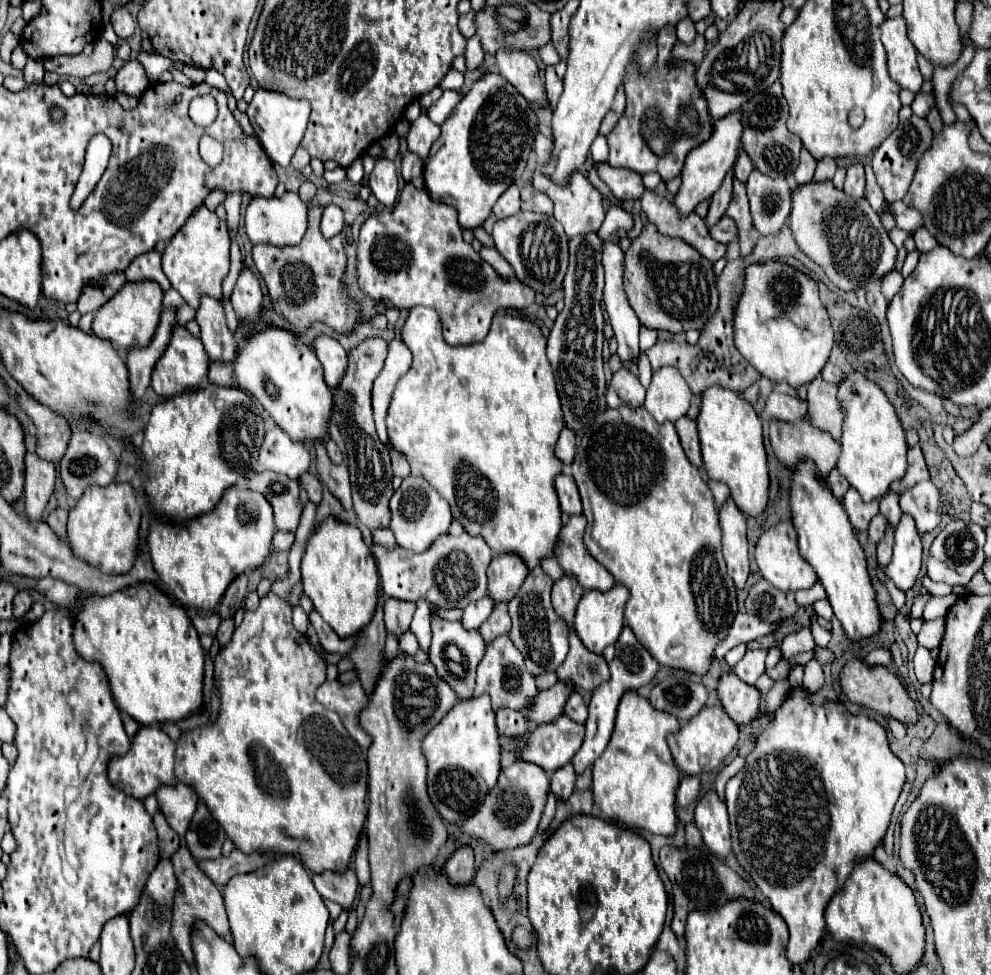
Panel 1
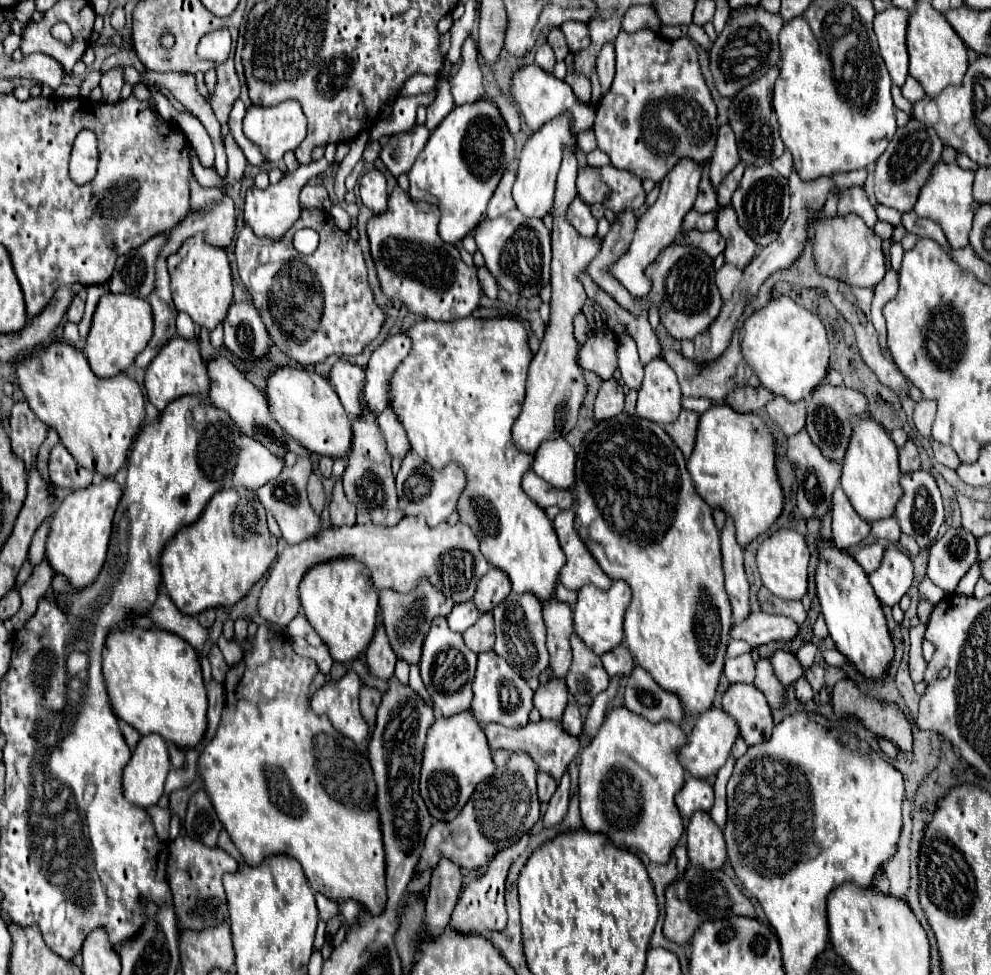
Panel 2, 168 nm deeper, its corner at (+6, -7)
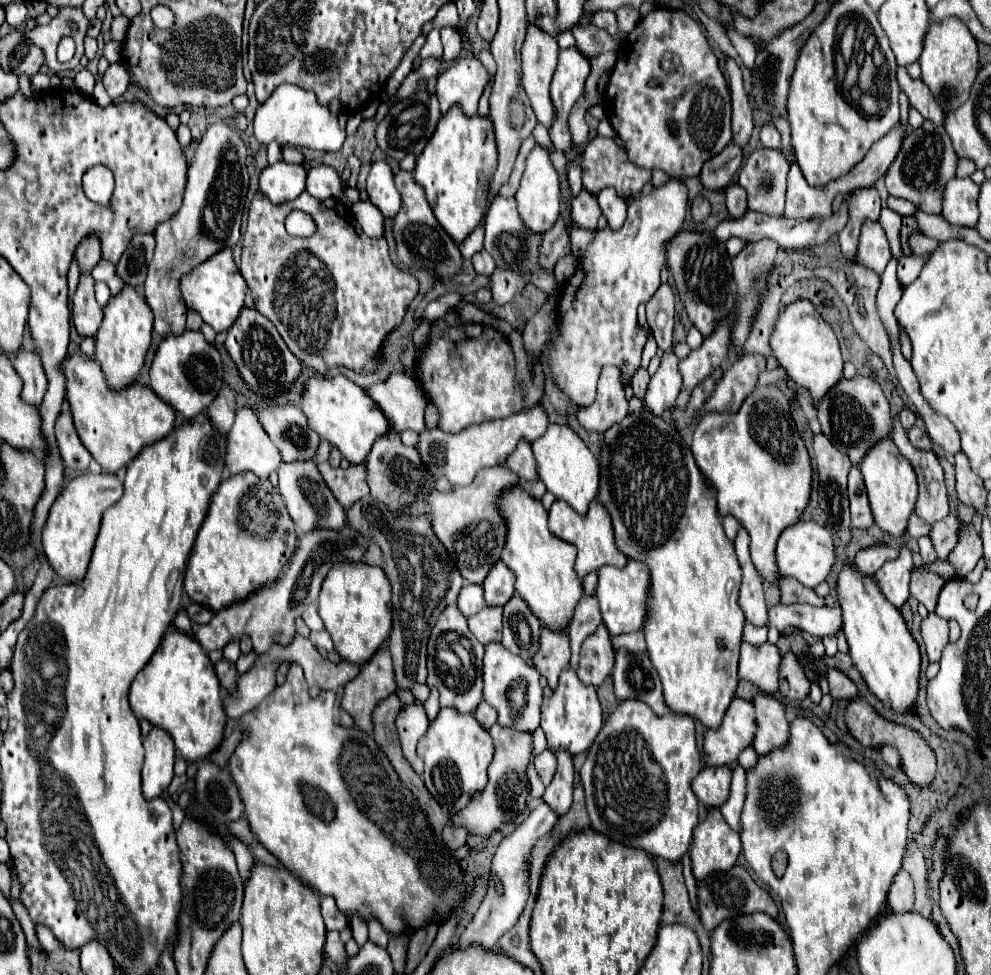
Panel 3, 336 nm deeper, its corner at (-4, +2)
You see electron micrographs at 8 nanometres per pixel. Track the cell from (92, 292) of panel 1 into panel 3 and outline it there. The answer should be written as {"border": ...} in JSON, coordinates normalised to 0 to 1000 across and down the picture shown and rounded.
{"border":[[[82,283],[80,295],[74,306],[74,332],[82,345],[96,345],[104,328],[104,318],[96,310],[94,291],[96,289],[92,283]]]}

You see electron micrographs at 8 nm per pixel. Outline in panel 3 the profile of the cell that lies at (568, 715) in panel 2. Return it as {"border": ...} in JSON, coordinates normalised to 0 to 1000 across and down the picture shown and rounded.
{"border":[[[578,685],[570,687],[566,691],[566,697],[564,697],[564,704],[562,708],[558,710],[556,716],[550,716],[548,718],[548,730],[546,730],[546,747],[552,755],[552,761],[554,761],[554,767],[570,767],[574,769],[578,775],[592,769],[600,755],[604,753],[608,745],[608,738],[606,738],[606,724],[604,724],[604,716],[602,716],[602,710],[600,706],[594,706],[590,704]]]}

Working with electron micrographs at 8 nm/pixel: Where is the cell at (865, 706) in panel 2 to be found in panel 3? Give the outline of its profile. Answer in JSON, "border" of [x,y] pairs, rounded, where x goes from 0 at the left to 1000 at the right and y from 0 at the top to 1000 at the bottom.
{"border":[[[869,714],[857,718],[855,728],[853,728],[853,741],[857,751],[871,763],[871,765],[903,765],[909,773],[909,786],[913,788],[915,796],[919,798],[919,802],[923,802],[925,806],[935,806],[941,796],[943,796],[943,771],[939,771],[939,765],[925,753],[919,751],[915,745],[907,745],[899,738],[893,738],[887,730],[883,730],[883,726],[879,726]]]}

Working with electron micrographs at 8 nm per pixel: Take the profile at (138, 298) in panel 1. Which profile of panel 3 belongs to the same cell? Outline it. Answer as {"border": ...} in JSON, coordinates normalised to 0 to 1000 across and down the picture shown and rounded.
{"border":[[[126,291],[118,304],[112,304],[110,312],[104,318],[104,330],[96,343],[96,369],[102,373],[112,398],[126,398],[128,394],[136,392],[146,371],[146,363],[152,355],[152,343],[154,324],[152,316],[148,316],[148,308],[144,308],[144,302],[140,302],[134,293]]]}

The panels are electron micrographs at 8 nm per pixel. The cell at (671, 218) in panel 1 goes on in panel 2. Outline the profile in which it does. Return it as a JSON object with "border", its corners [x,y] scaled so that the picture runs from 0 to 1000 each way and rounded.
{"border":[[[715,237],[715,239],[695,239],[695,243],[687,243],[687,249],[693,251],[703,251],[711,259],[715,259],[717,266],[721,266],[726,259],[732,257],[732,245],[728,243],[726,237]]]}

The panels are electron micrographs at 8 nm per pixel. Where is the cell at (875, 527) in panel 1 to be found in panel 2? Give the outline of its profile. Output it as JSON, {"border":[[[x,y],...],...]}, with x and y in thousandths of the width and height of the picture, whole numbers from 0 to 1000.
{"border":[[[897,530],[897,532],[889,532],[889,534],[883,534],[879,538],[879,547],[885,551],[885,553],[895,553],[899,557],[905,557],[907,555],[907,549],[909,549],[909,541],[905,538],[905,532],[903,530]]]}

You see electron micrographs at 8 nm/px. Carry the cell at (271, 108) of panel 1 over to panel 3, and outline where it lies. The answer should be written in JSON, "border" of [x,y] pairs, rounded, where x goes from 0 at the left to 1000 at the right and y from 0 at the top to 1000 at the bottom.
{"border":[[[294,86],[282,88],[273,101],[259,111],[255,133],[257,142],[267,150],[280,146],[292,150],[310,150],[324,156],[340,156],[348,144],[348,133],[342,131],[342,125],[334,119],[332,111],[324,109],[316,94]]]}

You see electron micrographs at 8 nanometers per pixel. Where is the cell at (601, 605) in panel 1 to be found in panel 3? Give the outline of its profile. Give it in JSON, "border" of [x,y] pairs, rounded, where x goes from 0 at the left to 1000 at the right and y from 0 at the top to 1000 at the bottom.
{"border":[[[635,574],[631,583],[610,581],[610,583],[604,583],[602,589],[604,589],[604,597],[600,603],[600,611],[604,615],[608,640],[615,646],[615,650],[627,652],[627,650],[647,646],[649,634],[651,634],[653,603],[655,603],[655,583],[643,574]]]}

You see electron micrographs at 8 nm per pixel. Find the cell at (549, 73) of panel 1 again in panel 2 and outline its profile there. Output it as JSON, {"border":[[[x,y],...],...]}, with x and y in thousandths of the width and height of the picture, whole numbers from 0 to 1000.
{"border":[[[552,42],[542,50],[542,54],[540,54],[540,65],[546,67],[548,71],[558,73],[558,69],[560,69],[560,56],[558,56],[558,50],[554,48]]]}

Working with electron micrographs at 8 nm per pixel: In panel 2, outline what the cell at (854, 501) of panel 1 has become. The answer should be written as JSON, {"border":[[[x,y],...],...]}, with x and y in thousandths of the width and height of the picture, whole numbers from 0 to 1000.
{"border":[[[849,499],[841,506],[841,557],[847,563],[869,557],[879,545],[879,538],[865,528]]]}

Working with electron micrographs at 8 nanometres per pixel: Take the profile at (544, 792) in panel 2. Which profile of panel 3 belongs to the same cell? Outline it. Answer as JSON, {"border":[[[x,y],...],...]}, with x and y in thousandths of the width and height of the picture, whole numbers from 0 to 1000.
{"border":[[[548,769],[546,773],[540,775],[540,782],[538,782],[538,784],[540,784],[540,790],[542,790],[546,802],[548,802],[550,806],[554,806],[556,800],[558,800],[558,796],[560,796],[560,790],[562,790],[560,773],[558,773],[556,769]]]}

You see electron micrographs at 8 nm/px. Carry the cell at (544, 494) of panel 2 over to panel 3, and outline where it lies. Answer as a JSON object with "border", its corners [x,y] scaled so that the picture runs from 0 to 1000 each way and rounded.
{"border":[[[524,453],[520,464],[512,470],[512,480],[518,482],[526,490],[526,494],[544,492],[544,484],[540,484],[540,470],[536,464],[536,455],[532,457],[532,453]]]}

